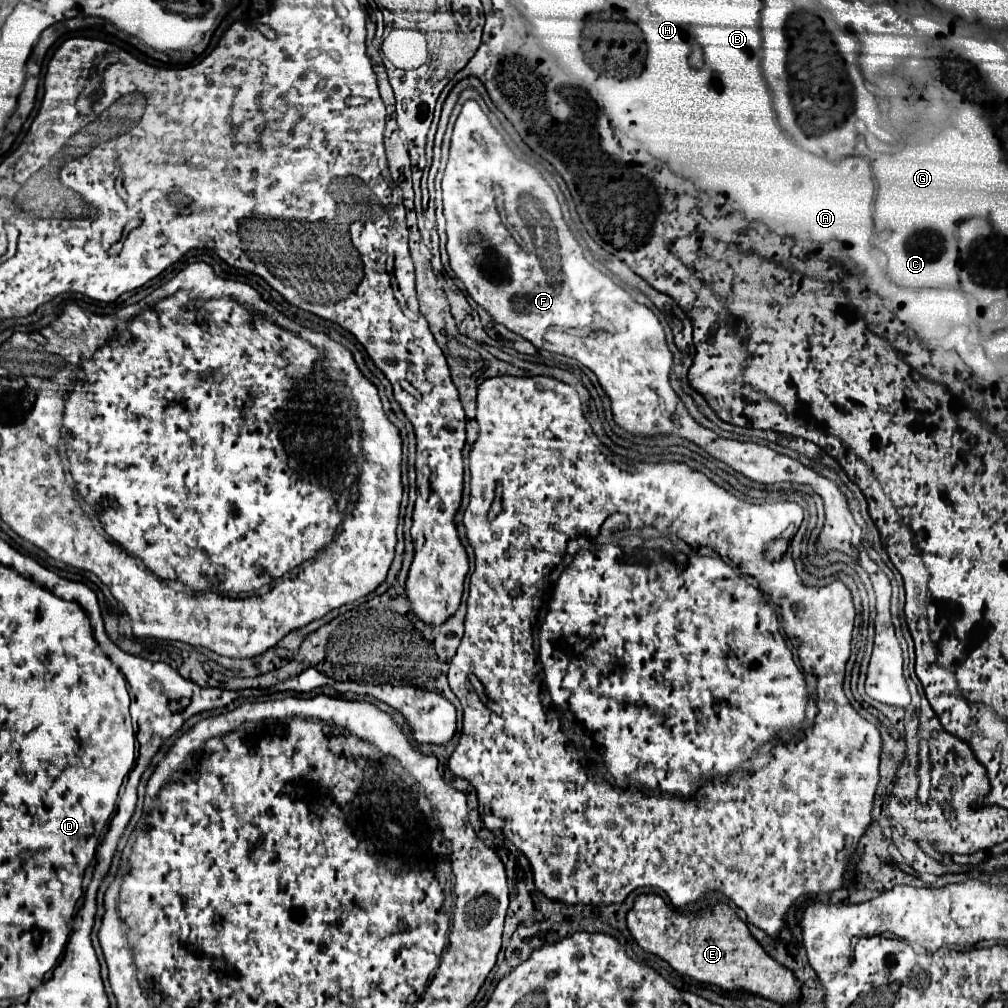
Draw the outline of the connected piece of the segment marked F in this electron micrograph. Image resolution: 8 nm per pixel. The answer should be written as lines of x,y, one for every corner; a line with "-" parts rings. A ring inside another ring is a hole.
474,100
464,104
456,120
442,190
450,266
464,282
470,298
498,324
520,334
536,348
564,354
590,368
608,394
612,418
620,428
632,436
680,436
758,484
796,482
808,484
820,494
826,520
816,542
816,554
824,556
830,550
840,550
862,566
870,562
864,570
870,574
876,592
876,636
864,690
882,704
906,708
910,704
910,692
902,674
902,650
890,618
890,580
862,552
862,530
854,522
848,502
836,484
802,466
798,460
776,454
760,444
724,440
692,420
682,400
670,388
668,372
672,368
672,352
666,346
666,336
656,314
634,302
626,290
590,262
580,262
582,248
564,222
552,188
534,166
514,156
-
502,176
516,178
516,210
508,212
508,226
504,226
496,210
492,182
492,178

